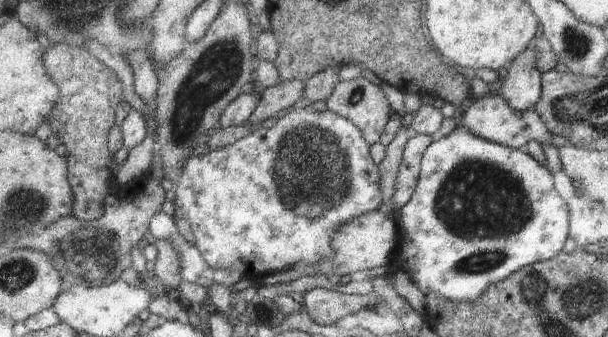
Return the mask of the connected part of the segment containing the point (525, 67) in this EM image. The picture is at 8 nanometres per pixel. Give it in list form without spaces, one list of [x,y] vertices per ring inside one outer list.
[[[533,42],[529,43],[512,59],[506,76],[494,87],[506,104],[518,112],[532,108],[539,99],[541,73],[531,55],[533,46]]]

